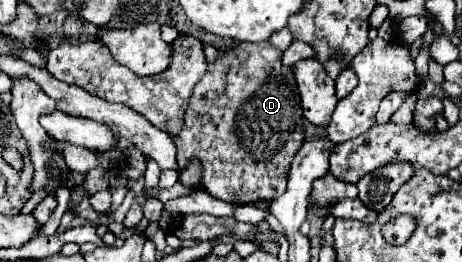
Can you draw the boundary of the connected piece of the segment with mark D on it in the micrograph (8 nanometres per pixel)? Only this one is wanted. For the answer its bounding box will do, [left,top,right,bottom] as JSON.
[175,43,303,205]

